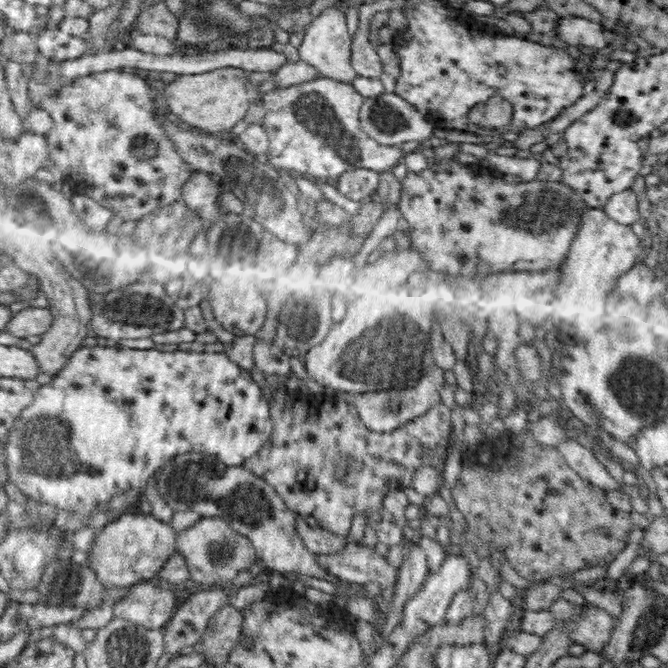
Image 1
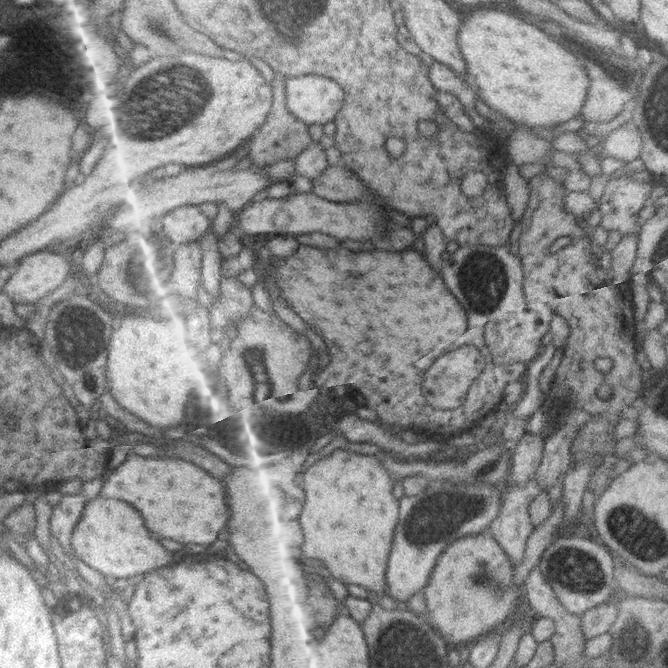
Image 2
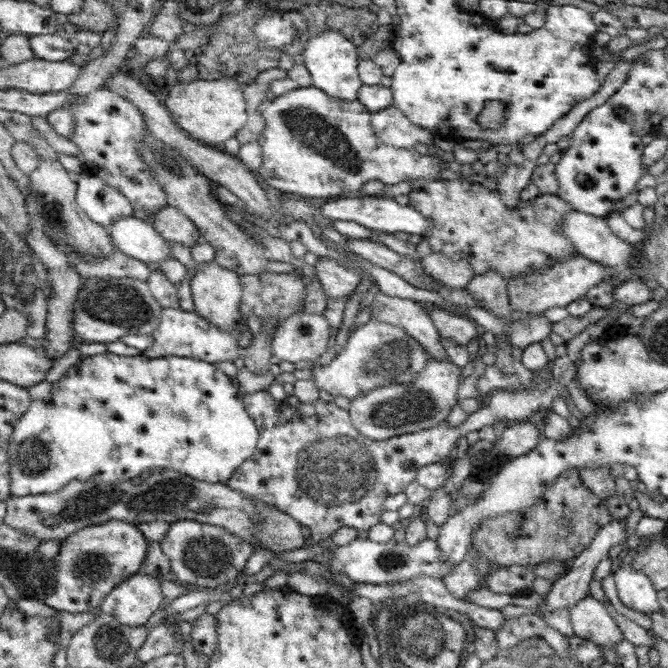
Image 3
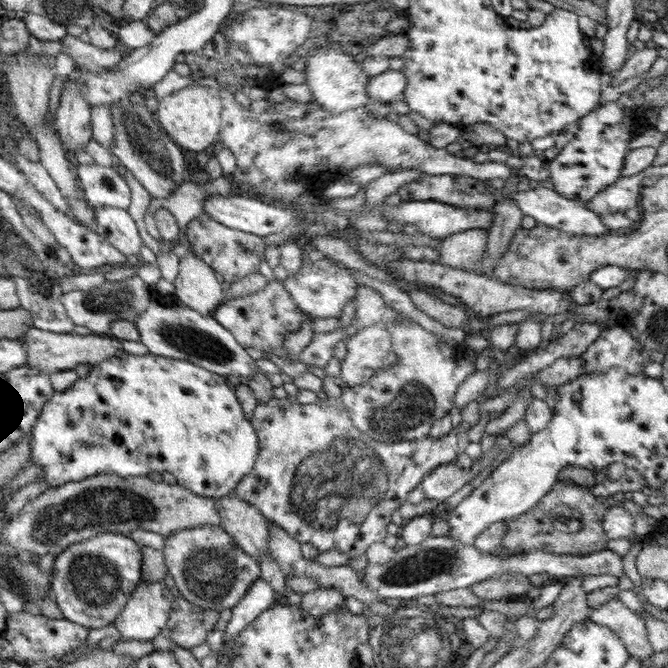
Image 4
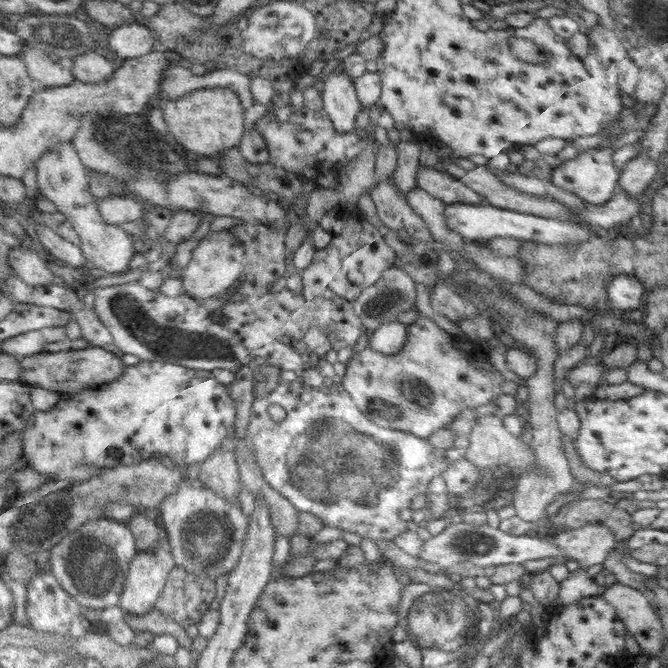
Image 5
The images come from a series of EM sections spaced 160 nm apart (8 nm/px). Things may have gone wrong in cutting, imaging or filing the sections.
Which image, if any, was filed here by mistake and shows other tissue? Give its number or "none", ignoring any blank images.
2

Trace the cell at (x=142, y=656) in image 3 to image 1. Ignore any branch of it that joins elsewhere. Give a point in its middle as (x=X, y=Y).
(x=190, y=624)

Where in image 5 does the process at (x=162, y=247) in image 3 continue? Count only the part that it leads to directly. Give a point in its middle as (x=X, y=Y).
(x=63, y=178)

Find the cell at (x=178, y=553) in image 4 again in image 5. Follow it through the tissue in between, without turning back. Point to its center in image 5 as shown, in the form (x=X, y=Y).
(x=202, y=533)

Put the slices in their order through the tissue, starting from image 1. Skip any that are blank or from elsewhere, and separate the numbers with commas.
1, 3, 4, 5

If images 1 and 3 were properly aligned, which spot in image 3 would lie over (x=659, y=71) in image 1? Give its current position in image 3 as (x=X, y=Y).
(x=660, y=60)

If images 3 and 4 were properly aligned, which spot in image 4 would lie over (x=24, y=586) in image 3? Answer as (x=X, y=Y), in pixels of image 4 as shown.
(x=34, y=595)

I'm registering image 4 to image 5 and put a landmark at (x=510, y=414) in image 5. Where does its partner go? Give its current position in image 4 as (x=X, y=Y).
(x=486, y=400)

